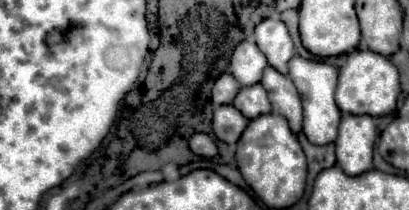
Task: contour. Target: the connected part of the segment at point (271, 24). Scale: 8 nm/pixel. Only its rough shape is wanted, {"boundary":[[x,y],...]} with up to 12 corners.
{"boundary":[[278,16],[264,18],[254,40],[268,64],[288,74],[294,44]]}

